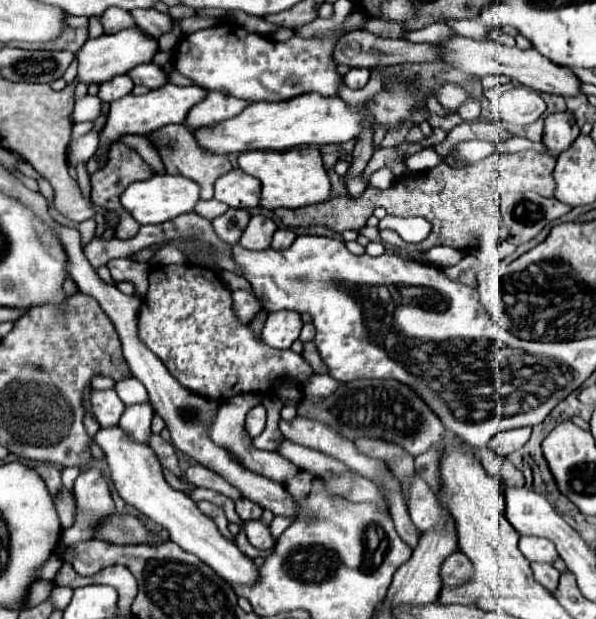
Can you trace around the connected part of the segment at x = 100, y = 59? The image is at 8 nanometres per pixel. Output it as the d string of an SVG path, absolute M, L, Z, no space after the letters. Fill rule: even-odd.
M128 28L128 30L120 30L116 34L104 34L100 38L90 38L86 40L86 44L82 46L82 50L78 52L78 78L86 84L102 84L118 74L126 74L128 70L132 70L136 64L144 64L150 62L152 56L158 52L158 40L144 34L140 28Z

